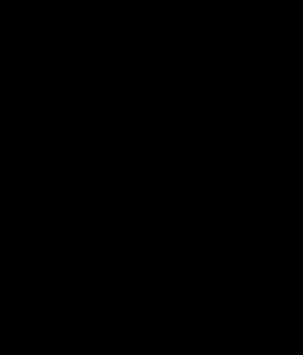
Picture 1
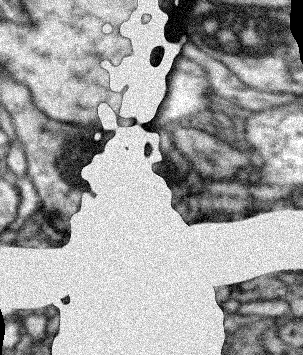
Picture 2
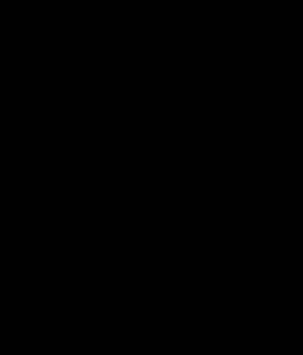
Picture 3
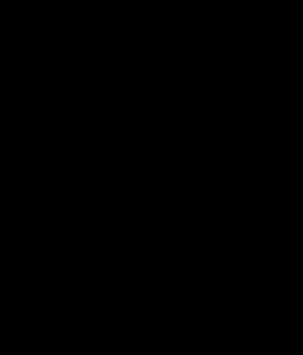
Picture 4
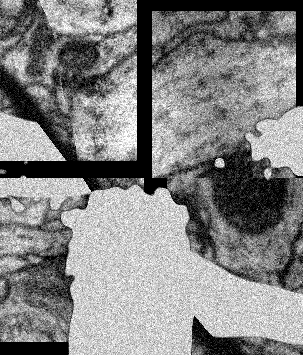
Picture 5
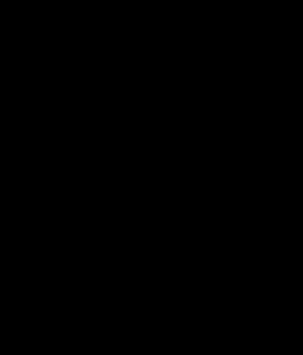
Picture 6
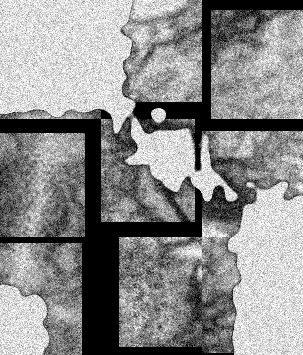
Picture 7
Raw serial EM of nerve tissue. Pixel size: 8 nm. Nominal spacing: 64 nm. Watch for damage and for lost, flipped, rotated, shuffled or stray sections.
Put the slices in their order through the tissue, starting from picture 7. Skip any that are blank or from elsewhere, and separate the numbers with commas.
7, 5, 2

